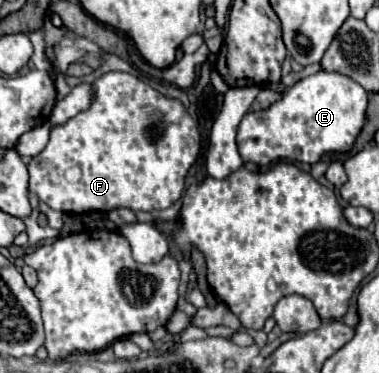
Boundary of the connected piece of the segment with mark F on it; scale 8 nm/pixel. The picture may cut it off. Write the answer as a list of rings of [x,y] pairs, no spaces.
[[[105,73],[92,83],[93,101],[87,111],[77,113],[61,127],[51,129],[47,147],[29,163],[29,191],[43,203],[63,213],[111,211],[127,207],[133,211],[155,211],[173,205],[185,187],[185,175],[199,155],[199,131],[193,117],[179,99],[169,99],[139,77],[129,73]]]

